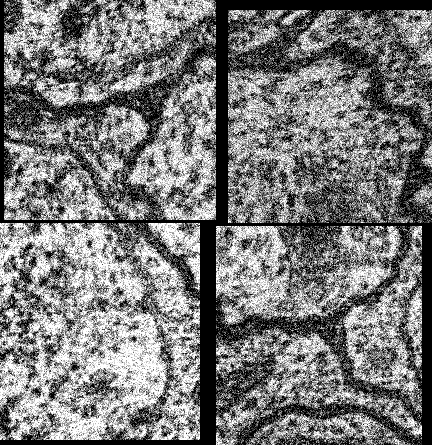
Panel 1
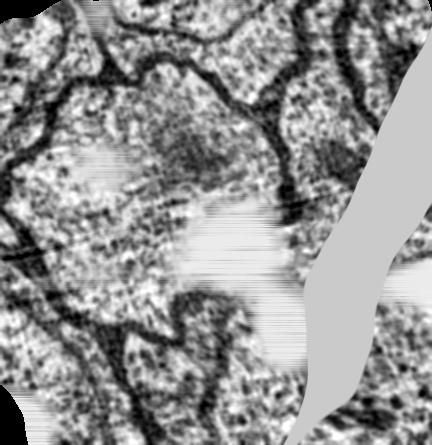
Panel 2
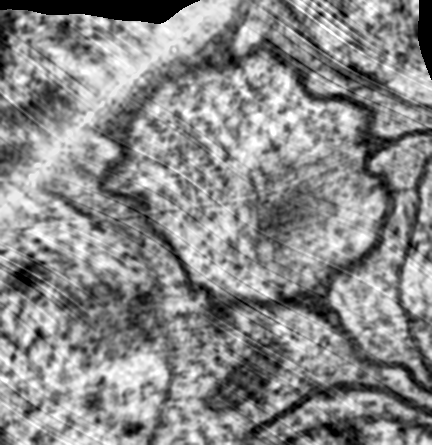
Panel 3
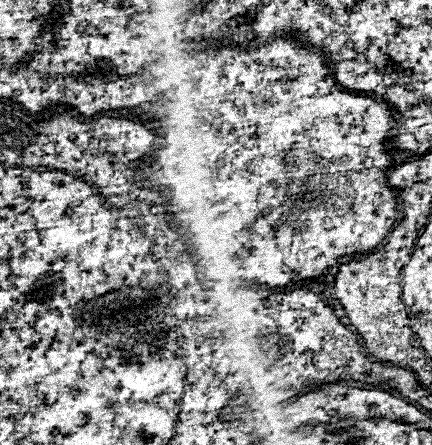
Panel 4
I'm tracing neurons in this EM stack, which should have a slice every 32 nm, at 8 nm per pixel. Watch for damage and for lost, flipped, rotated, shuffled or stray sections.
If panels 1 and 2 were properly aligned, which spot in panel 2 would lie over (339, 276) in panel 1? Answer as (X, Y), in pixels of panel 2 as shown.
(219, 124)

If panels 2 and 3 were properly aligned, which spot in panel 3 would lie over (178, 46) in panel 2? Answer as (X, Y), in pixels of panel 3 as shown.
(401, 227)

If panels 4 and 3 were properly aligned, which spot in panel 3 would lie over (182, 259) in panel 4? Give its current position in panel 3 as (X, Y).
(171, 260)

